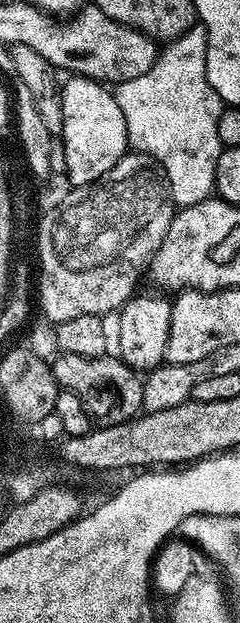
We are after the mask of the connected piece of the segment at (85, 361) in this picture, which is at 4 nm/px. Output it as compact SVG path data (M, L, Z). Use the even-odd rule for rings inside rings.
M58 354L56 358L52 360L51 366L58 388L75 393L75 397L83 401L85 412L98 424L127 423L142 410L142 376L128 367L121 358L109 359L108 354L99 357Z

